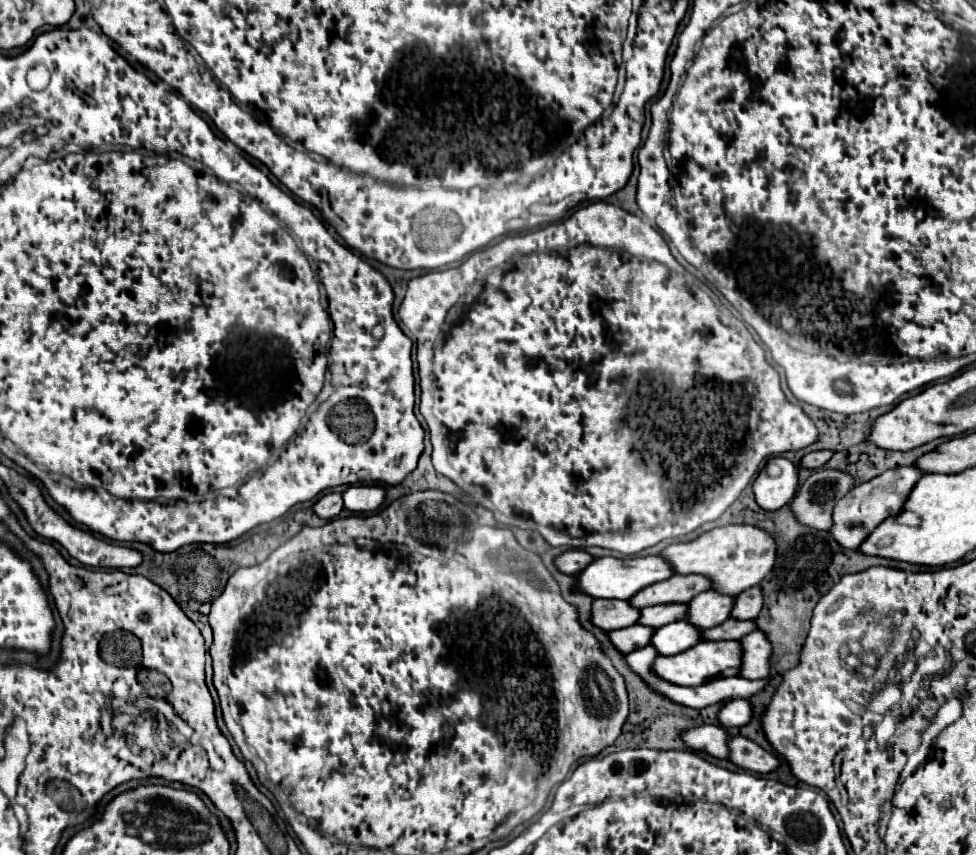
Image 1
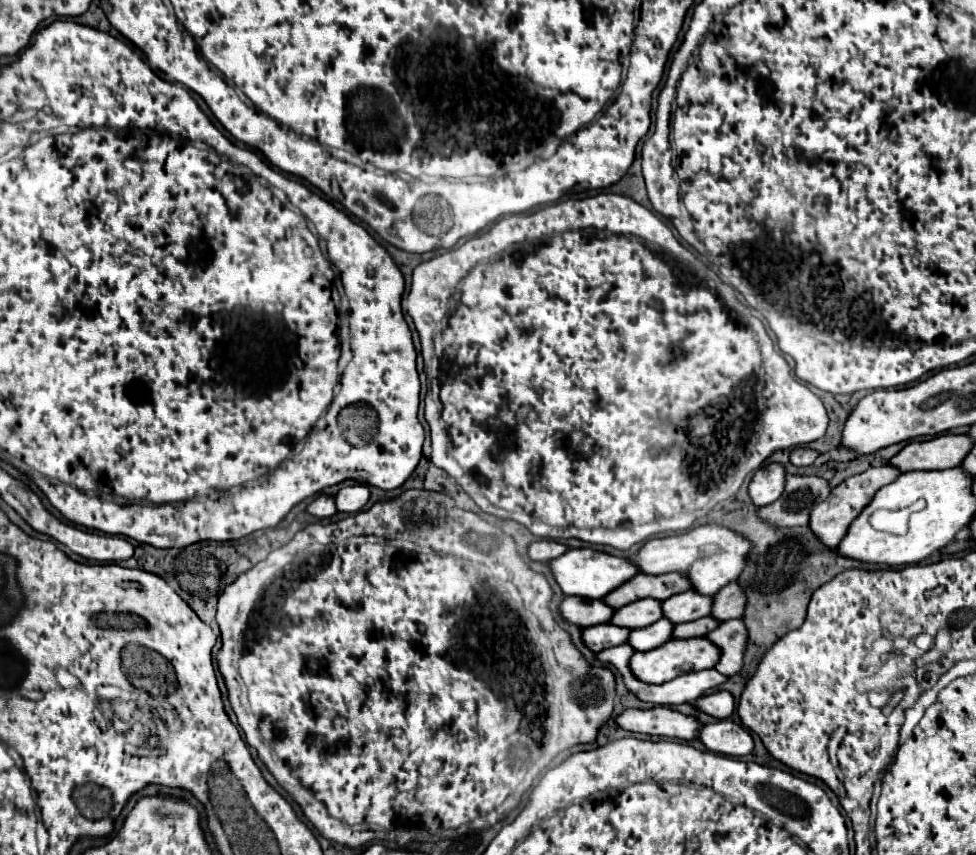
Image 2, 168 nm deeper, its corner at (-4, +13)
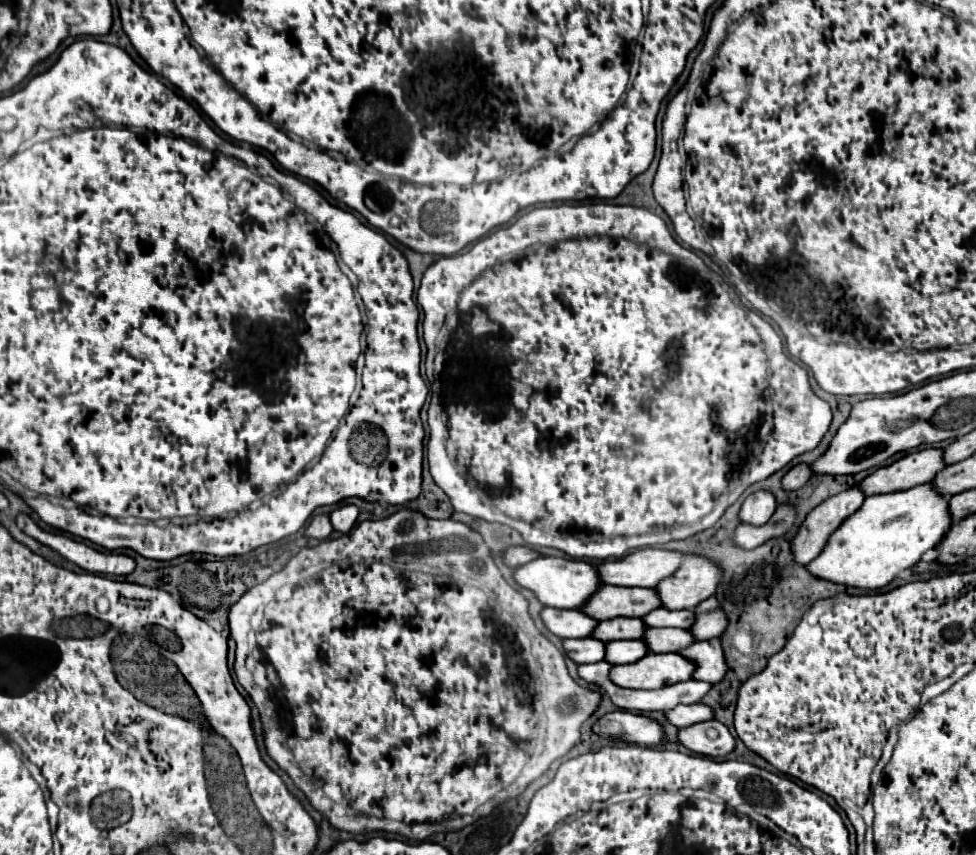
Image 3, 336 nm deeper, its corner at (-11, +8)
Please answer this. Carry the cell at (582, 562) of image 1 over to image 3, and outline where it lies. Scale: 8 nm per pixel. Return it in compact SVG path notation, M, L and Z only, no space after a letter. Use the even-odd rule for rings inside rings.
M508 547L506 553L504 553L504 563L508 567L522 567L524 563L530 563L534 561L536 557L540 557L540 553L532 551L530 547Z

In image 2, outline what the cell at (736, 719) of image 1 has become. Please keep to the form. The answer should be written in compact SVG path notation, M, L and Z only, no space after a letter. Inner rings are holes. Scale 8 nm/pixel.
M719 690L719 692L713 692L709 696L701 696L693 702L693 706L699 710L699 712L705 712L713 718L729 718L735 710L735 702L733 702L733 696L725 690Z

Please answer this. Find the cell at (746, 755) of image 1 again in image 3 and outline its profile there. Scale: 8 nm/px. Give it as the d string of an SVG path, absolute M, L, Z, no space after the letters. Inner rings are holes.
M716 719L682 729L680 743L690 751L708 757L724 757L736 747L736 739L732 737L730 729Z

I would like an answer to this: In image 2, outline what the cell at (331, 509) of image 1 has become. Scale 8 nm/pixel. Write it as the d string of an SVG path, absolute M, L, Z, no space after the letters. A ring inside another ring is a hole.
M319 496L317 500L313 500L309 506L307 506L307 512L319 520L323 518L331 518L337 510L335 510L335 498L333 496Z

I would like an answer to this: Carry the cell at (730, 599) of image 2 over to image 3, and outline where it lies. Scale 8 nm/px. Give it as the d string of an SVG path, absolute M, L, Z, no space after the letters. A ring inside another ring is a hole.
M710 597L694 611L698 623L694 623L692 633L698 641L720 637L722 631L726 631L726 613L722 613L722 607L718 607L718 599Z

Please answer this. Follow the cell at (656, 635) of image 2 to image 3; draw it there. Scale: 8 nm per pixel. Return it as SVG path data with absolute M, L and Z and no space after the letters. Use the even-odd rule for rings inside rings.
M642 639L634 641L618 641L606 645L606 661L612 665L624 665L624 663L636 663L636 659L642 659L648 655L646 643Z

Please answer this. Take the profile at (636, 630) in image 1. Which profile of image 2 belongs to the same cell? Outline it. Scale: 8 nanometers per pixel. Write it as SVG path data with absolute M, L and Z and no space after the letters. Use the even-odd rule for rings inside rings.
M599 624L599 626L585 628L585 630L581 632L581 640L583 640L583 644L585 644L589 650L601 652L601 650L605 650L605 648L625 644L629 632L631 632L631 630L619 630L619 626Z

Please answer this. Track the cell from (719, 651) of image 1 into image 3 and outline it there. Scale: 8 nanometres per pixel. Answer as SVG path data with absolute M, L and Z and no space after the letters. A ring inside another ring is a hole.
M680 653L646 655L630 665L616 665L610 671L610 679L628 689L658 689L672 683L692 679L696 663Z

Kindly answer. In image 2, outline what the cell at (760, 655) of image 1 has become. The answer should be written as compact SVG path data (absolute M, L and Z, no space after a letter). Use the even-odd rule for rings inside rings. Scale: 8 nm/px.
M739 620L721 622L705 638L709 642L715 642L715 646L721 652L721 658L719 658L715 670L719 670L725 676L737 674L741 670L741 662L743 662L743 642L747 640L743 622L739 622Z

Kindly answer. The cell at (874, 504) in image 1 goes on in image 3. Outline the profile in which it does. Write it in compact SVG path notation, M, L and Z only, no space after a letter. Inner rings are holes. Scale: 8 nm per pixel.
M854 485L812 509L792 541L796 561L802 565L814 561L816 555L826 547L826 541L836 531L836 527L840 527L842 521L854 515L854 511L862 507L864 499L866 493L858 485Z

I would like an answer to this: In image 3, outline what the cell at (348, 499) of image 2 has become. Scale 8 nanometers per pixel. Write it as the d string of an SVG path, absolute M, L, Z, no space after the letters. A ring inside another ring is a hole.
M342 505L330 513L330 521L332 521L336 531L348 533L354 527L358 515L360 515L360 509L356 505Z

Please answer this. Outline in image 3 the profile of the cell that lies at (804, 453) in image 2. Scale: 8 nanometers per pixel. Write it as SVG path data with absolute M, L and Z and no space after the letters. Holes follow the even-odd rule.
M798 463L798 465L794 465L786 475L784 475L784 479L782 479L782 487L784 489L800 489L808 479L812 477L812 471L810 471L810 465L808 463Z

